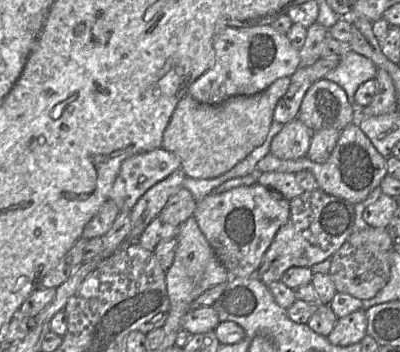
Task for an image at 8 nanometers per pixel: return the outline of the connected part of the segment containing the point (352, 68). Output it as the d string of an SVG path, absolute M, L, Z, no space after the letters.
M345 48L335 68L323 78L338 84L345 91L349 102L354 104L358 87L375 78L377 72L378 68L371 59Z

